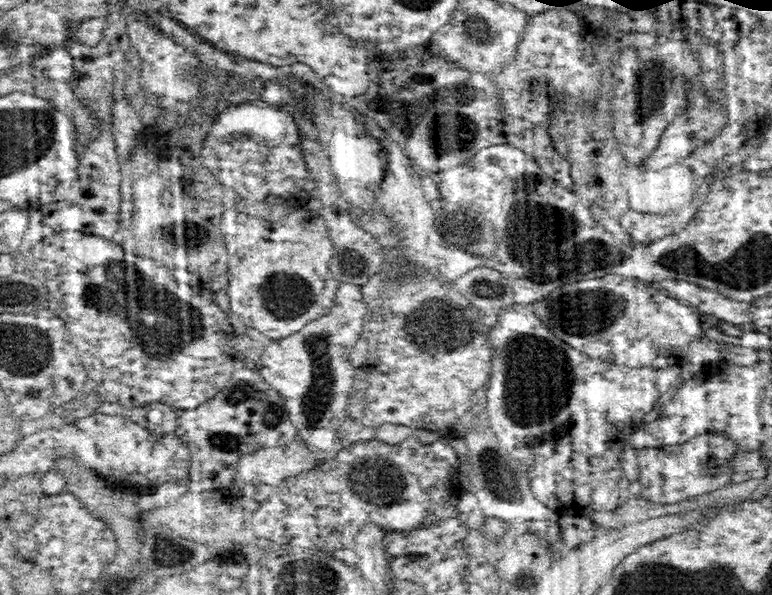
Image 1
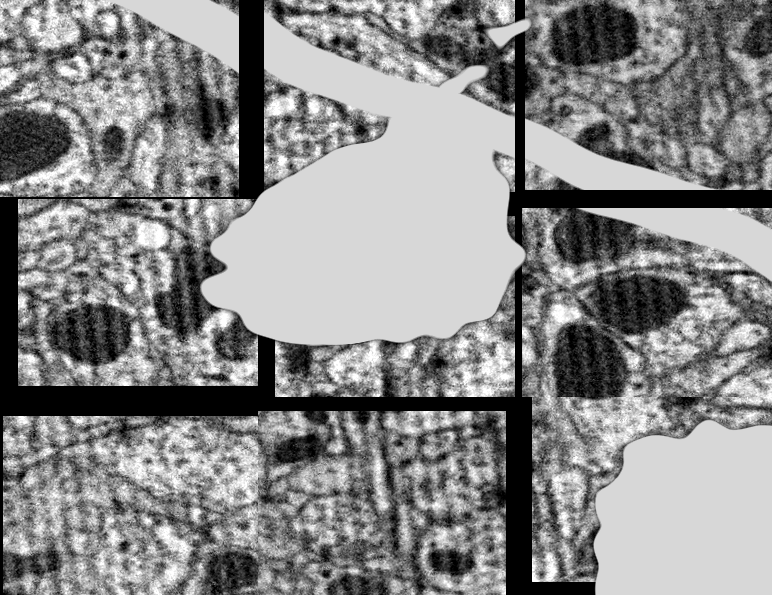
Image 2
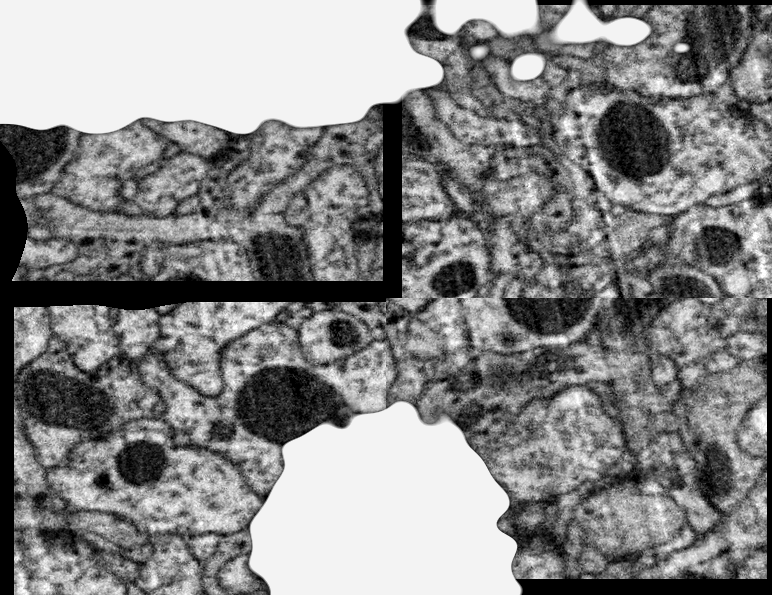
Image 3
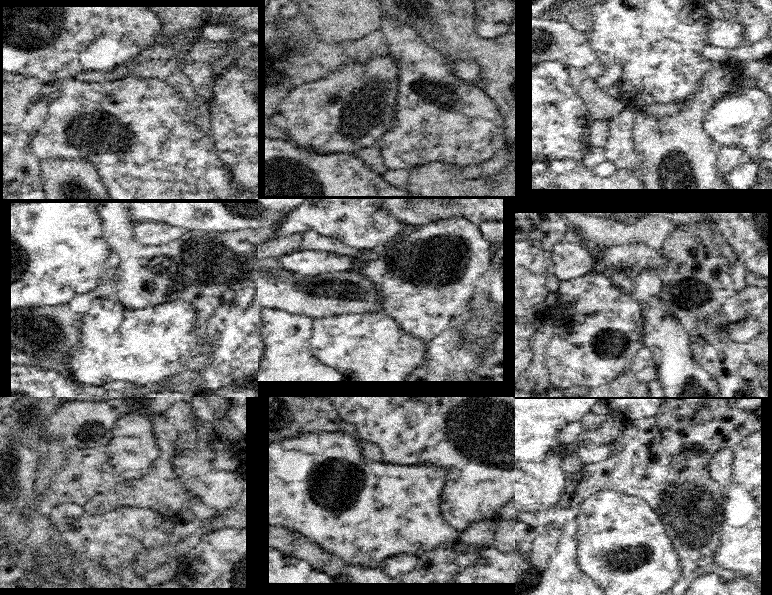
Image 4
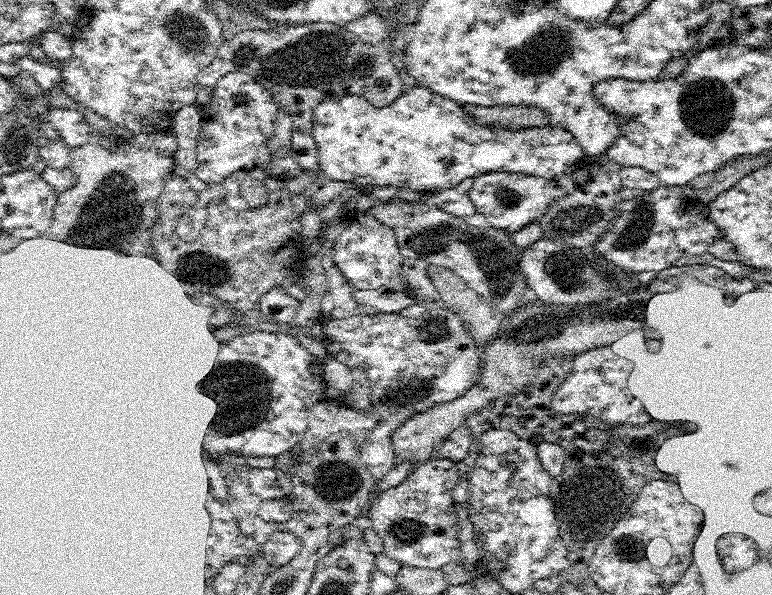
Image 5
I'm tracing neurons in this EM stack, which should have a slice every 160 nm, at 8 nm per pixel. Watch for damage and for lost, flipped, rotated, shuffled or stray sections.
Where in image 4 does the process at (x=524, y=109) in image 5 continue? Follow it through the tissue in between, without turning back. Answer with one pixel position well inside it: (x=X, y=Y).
(x=48, y=334)

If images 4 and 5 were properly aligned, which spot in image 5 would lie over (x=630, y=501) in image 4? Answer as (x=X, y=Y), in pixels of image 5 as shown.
(x=644, y=499)

